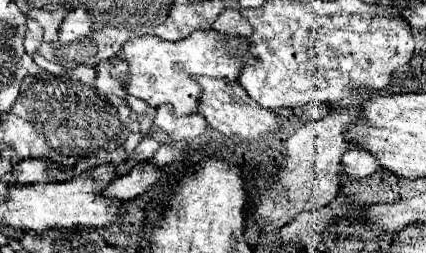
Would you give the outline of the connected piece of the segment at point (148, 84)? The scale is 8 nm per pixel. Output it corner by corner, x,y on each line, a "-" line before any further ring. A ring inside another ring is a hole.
213,30
193,32
189,38
177,42
159,40
153,34
129,40
117,54
117,58
127,62
129,66
127,68
129,80
125,84
127,94
145,100
149,106
171,104
175,116
195,114
201,88
193,80
193,76
211,76
211,78
229,78
229,80
239,78
243,62
227,54
225,40
229,40
229,36
223,36

